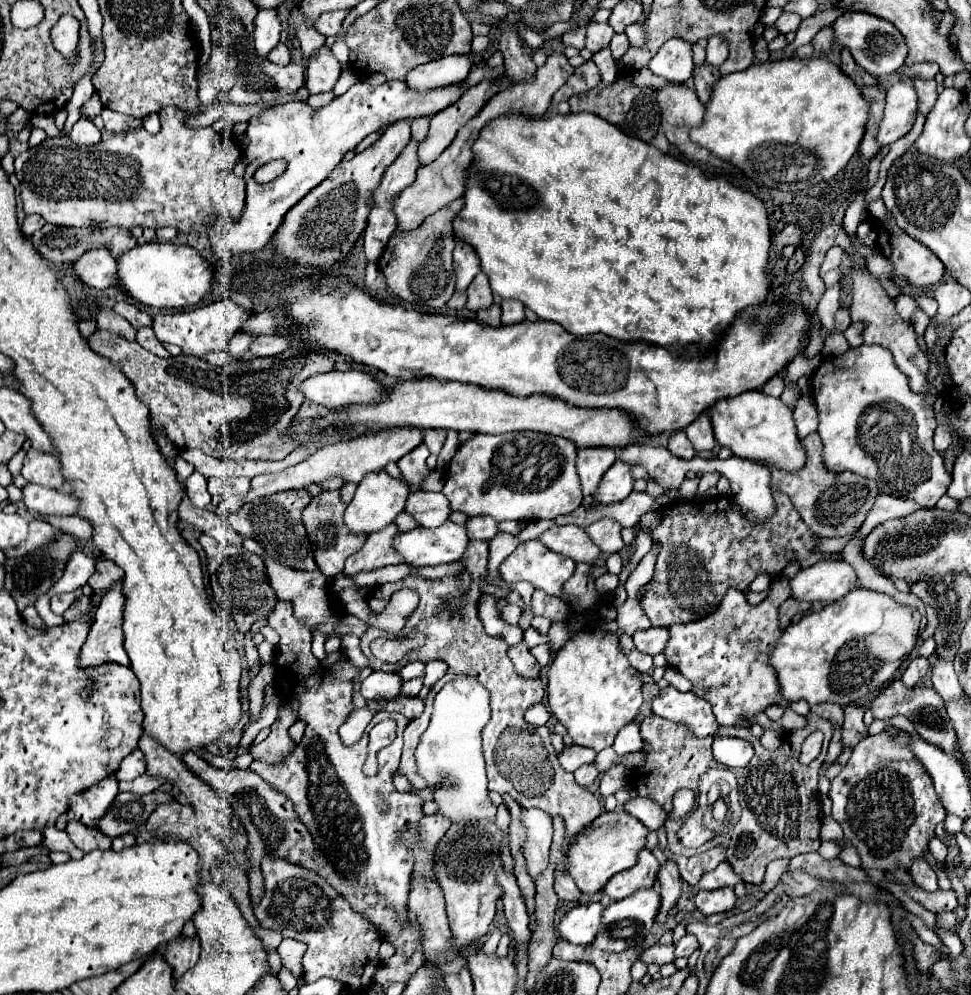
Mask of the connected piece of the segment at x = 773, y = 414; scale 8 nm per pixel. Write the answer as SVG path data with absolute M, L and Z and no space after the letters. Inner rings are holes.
M749 390L733 398L717 400L709 410L705 410L705 414L711 416L717 442L733 450L735 456L759 462L763 460L763 464L777 466L787 472L799 470L803 466L805 450L797 438L791 408L787 408L779 398L767 396L761 390Z

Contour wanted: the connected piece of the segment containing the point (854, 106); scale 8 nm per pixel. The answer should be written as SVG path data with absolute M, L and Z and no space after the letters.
M783 58L753 64L743 72L733 72L731 76L719 78L713 86L705 120L701 128L691 132L691 140L707 148L713 156L731 162L761 186L797 192L803 190L805 182L835 178L845 168L863 140L869 108L871 104L861 94L857 84L827 58Z

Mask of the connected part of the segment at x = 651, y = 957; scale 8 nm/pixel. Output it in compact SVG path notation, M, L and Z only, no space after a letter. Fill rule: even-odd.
M651 946L647 948L643 954L641 954L641 960L645 964L657 964L657 966L663 966L663 964L673 964L675 960L675 954L673 954L673 946Z

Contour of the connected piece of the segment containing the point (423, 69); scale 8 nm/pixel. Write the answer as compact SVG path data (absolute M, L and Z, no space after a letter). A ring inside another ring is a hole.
M443 56L429 64L421 64L407 74L407 86L415 90L427 90L437 86L449 86L463 82L471 72L473 62L469 56Z

